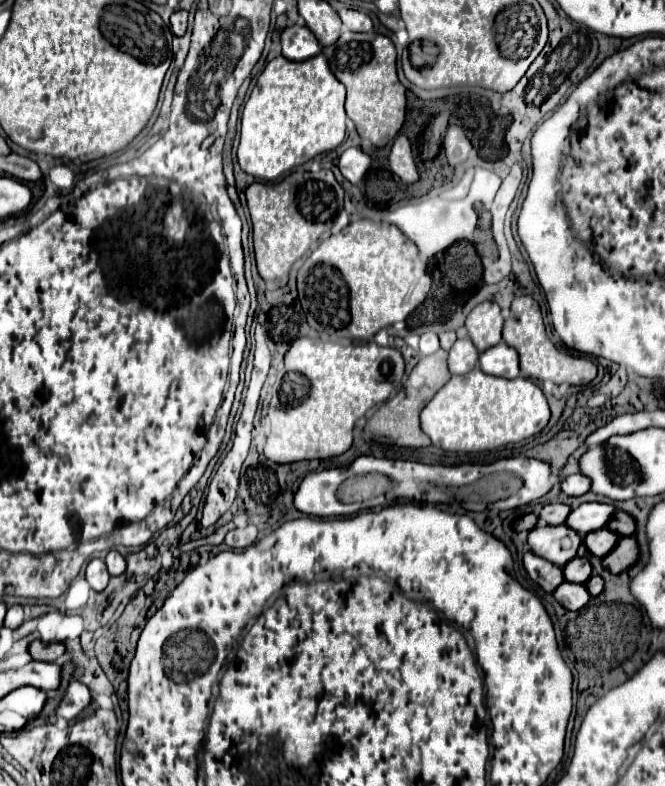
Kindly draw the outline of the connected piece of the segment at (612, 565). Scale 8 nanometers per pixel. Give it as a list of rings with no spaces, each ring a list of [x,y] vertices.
[[[620,537],[618,545],[612,549],[612,553],[608,553],[604,559],[602,559],[602,565],[618,575],[622,571],[626,571],[628,567],[632,567],[640,557],[640,551],[638,551],[638,543],[636,539],[632,537]]]

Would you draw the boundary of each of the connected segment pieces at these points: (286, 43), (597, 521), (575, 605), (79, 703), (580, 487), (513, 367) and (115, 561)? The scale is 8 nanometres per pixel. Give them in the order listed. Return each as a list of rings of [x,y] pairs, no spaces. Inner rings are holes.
[[[290,25],[282,31],[282,55],[290,61],[304,61],[320,53],[320,43],[310,29]]]
[[[584,503],[584,505],[580,505],[578,509],[574,509],[568,515],[566,523],[576,533],[580,533],[584,537],[590,531],[606,527],[608,521],[612,519],[612,513],[616,513],[614,505],[608,505],[608,503]]]
[[[564,581],[554,591],[554,597],[564,609],[570,609],[570,611],[578,611],[590,601],[590,593],[584,583],[568,583],[568,581]]]
[[[72,679],[62,695],[62,703],[56,709],[56,715],[64,719],[74,719],[84,707],[88,707],[88,703],[90,703],[90,689],[80,681]]]
[[[578,473],[578,475],[570,475],[562,481],[562,493],[566,495],[584,495],[586,491],[590,491],[590,477]]]
[[[498,343],[480,355],[480,369],[488,375],[516,379],[520,375],[518,351],[506,343]]]
[[[112,549],[112,551],[106,555],[106,567],[108,567],[108,573],[110,573],[110,575],[122,575],[124,569],[126,569],[126,561],[124,561],[124,557],[122,557],[118,551]]]

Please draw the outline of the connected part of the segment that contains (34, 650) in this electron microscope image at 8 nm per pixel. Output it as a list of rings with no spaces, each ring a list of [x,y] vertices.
[[[32,641],[28,645],[28,653],[36,661],[44,663],[54,663],[60,655],[64,655],[64,645],[62,643],[42,643],[42,641]]]

